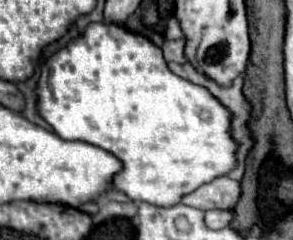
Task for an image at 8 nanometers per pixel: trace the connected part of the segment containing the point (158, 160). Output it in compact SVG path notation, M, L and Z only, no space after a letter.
M90 23L84 33L54 53L50 65L40 65L36 95L38 113L52 125L58 137L92 143L122 161L122 171L112 177L110 185L126 193L132 201L146 201L160 207L176 205L184 195L226 175L236 165L236 143L230 137L228 109L208 89L174 75L164 61L162 49L124 25Z

